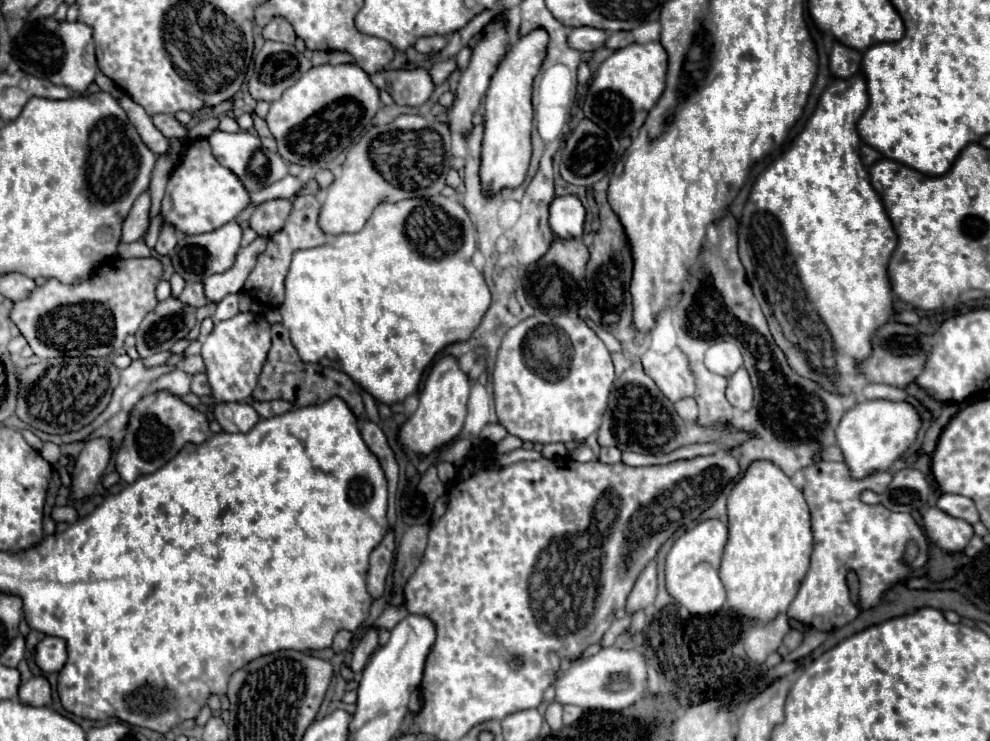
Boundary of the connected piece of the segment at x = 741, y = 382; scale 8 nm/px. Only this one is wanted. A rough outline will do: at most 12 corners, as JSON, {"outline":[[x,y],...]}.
{"outline":[[746,368],[728,378],[726,398],[738,410],[752,408]]}

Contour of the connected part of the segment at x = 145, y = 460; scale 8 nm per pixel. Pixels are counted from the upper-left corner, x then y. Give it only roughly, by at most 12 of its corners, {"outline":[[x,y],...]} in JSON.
{"outline":[[168,390],[140,398],[114,454],[124,482],[208,440],[208,416]]}

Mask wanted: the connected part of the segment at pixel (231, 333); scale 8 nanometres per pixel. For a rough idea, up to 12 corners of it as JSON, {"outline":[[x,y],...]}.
{"outline":[[262,314],[218,322],[202,346],[212,398],[250,398],[270,348]]}

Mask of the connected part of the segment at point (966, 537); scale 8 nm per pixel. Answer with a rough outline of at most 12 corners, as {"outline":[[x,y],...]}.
{"outline":[[926,510],[924,528],[944,552],[962,552],[974,536],[966,520]]}

